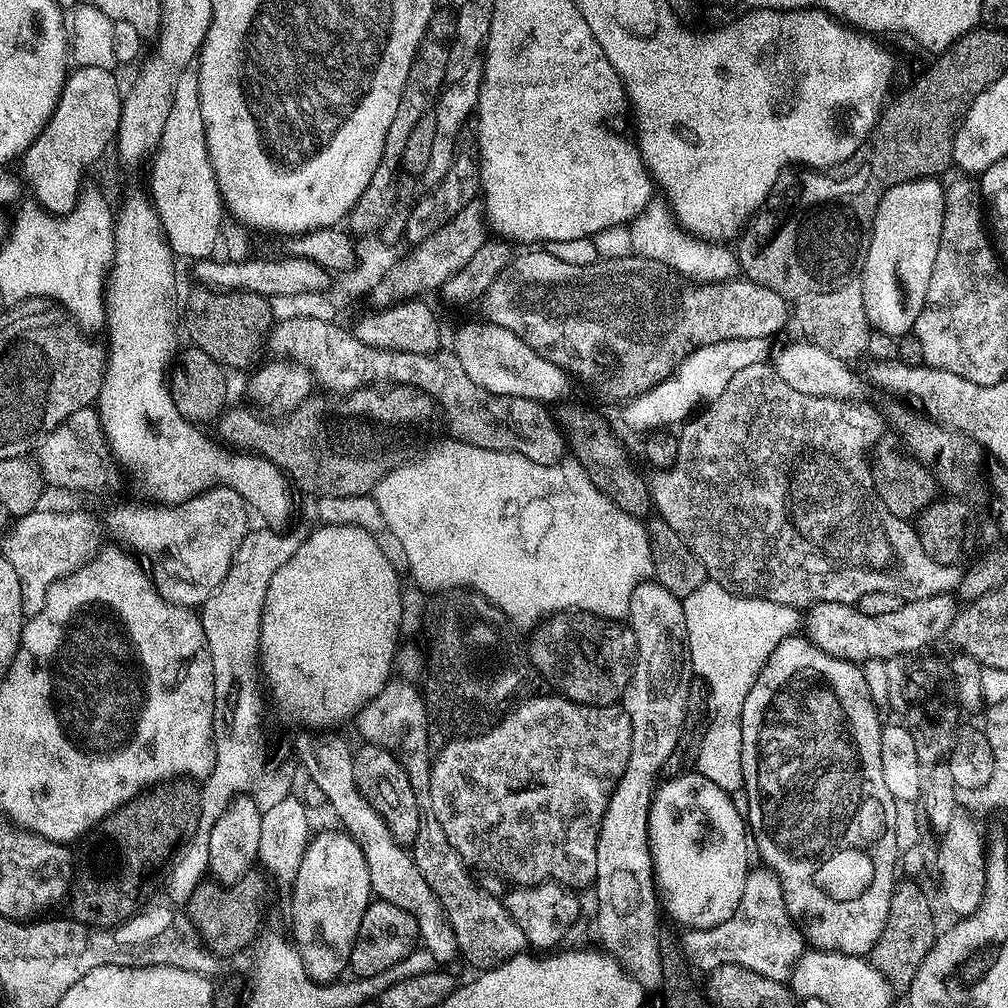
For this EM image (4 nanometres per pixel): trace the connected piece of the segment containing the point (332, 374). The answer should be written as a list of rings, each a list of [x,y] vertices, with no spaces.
[[[290,318],[281,320],[273,327],[267,341],[272,347],[272,356],[287,358],[291,363],[306,369],[313,381],[325,388],[328,394],[351,394],[360,388],[369,386],[391,386],[404,384],[408,388],[422,390],[431,398],[437,409],[444,411],[444,424],[448,427],[447,435],[463,444],[478,446],[495,452],[516,452],[519,456],[530,458],[530,462],[539,464],[559,464],[566,452],[566,437],[556,423],[553,413],[547,412],[545,405],[539,400],[530,398],[514,398],[502,394],[490,394],[490,390],[482,390],[478,382],[474,382],[466,370],[462,370],[462,362],[458,362],[455,351],[441,350],[432,354],[406,354],[394,350],[382,350],[364,340],[357,340],[351,331],[339,328],[339,323],[318,318]]]

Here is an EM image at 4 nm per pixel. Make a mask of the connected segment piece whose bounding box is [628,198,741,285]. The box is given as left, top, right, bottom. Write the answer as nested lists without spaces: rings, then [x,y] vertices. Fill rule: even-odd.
[[[654,198],[646,205],[640,213],[635,216],[628,224],[631,241],[633,243],[633,253],[647,260],[662,262],[670,266],[681,276],[690,278],[693,282],[702,284],[721,284],[723,280],[735,280],[741,275],[740,260],[731,252],[731,247],[723,246],[718,242],[707,242],[689,232],[684,231],[676,222],[675,216],[672,215],[667,200],[663,198]]]

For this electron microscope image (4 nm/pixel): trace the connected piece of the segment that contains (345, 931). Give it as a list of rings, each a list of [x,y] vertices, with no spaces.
[[[343,830],[316,832],[302,854],[302,864],[293,884],[290,919],[291,939],[302,958],[306,974],[312,980],[331,984],[349,971],[354,938],[358,934],[362,914],[368,909],[373,896],[370,870],[366,870],[366,858],[358,842],[354,842],[354,838]]]

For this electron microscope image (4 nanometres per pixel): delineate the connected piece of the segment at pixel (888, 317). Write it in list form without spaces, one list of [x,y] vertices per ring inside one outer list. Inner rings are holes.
[[[939,179],[902,182],[890,190],[878,202],[876,216],[872,219],[872,237],[868,247],[868,259],[864,262],[858,283],[862,286],[862,302],[866,306],[866,318],[875,331],[887,336],[909,335],[922,314],[926,294],[930,290],[930,274],[934,270],[934,258],[938,258],[938,246],[942,238],[945,185]]]

